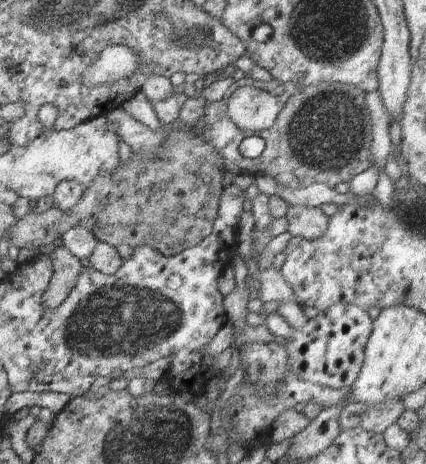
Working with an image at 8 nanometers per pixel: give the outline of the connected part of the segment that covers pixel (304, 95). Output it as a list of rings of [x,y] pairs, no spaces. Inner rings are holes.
[[[250,76],[232,83],[217,102],[206,101],[203,109],[204,135],[222,155],[229,176],[245,173],[257,177],[264,174],[288,189],[302,189],[317,182],[329,189],[338,183],[348,183],[373,165],[370,159],[372,119],[366,107],[366,93],[358,87],[340,83],[320,83],[320,87],[310,85],[284,101],[284,107],[270,129],[246,133],[234,125],[226,109],[232,93],[244,85],[254,85]],[[250,134],[265,141],[265,149],[254,159],[244,157],[238,150],[240,142]]]

